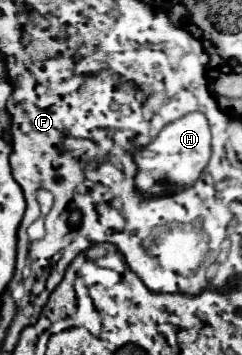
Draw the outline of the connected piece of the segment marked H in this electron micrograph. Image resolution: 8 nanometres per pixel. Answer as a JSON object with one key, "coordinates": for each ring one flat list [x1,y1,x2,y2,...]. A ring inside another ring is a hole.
{"coordinates":[[189,113,169,123,149,145,137,151,135,161,138,170,135,185,139,191,147,195,163,195,171,191,171,187,193,185,199,179,201,171,207,167,209,159,211,159,209,121,203,113],[163,177,171,177,171,179,165,179,163,183]]}

